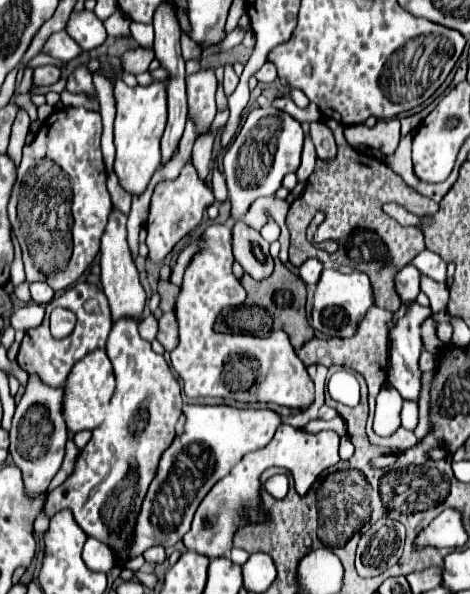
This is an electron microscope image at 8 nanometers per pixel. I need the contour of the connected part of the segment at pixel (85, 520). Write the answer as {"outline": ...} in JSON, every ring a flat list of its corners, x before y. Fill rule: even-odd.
{"outline":[[120,318,112,322,108,340,106,340,106,354,112,362,114,376,116,376,116,392,108,404,108,414,106,420,92,430,90,442,80,450,78,460,74,464,74,472,60,484,56,490,50,492,48,504,46,504,46,514,52,516,62,508,70,508,78,526,88,534,94,536,102,542,106,542,112,550,120,552,124,556,128,542,132,538,134,522,140,512,142,500,146,496,148,484,152,482,158,460,162,452,170,446,172,438,176,436,174,426,182,414,182,396,180,396,180,384,174,378,172,370,168,368,164,356,156,354,150,348,150,342,142,340,138,336,138,322,132,318]]}

